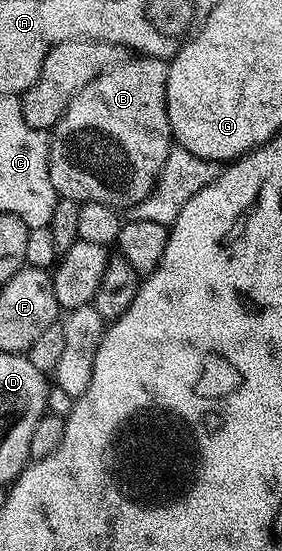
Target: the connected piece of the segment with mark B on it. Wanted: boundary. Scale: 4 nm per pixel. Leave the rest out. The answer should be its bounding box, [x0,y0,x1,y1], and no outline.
[50,55,172,211]

